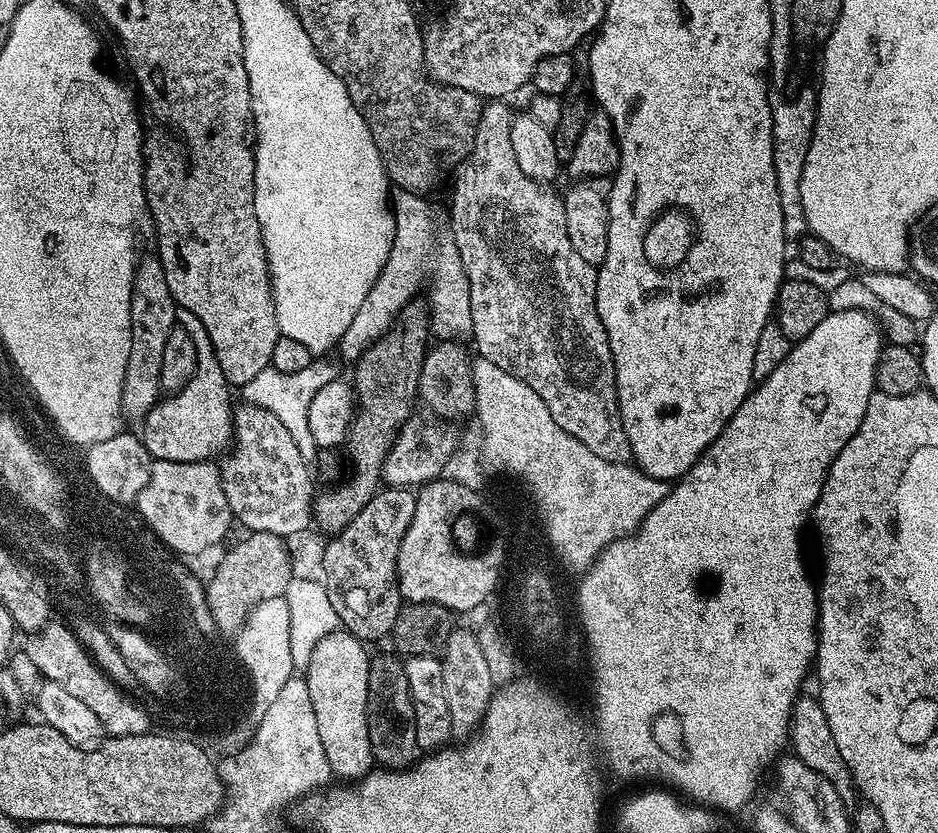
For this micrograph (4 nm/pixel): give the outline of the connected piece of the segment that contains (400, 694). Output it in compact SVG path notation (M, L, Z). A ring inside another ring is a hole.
M399 655L371 657L368 665L368 733L373 761L381 768L409 768L418 759L412 719L414 702L406 682L404 660Z

